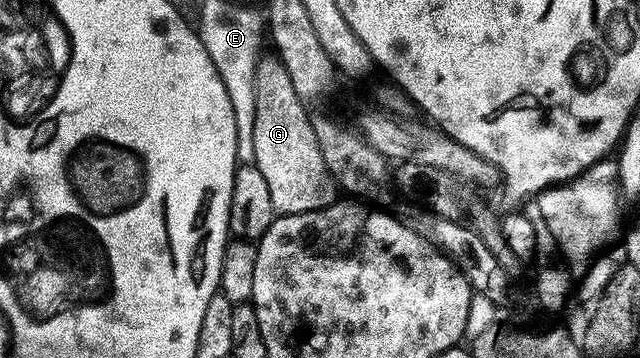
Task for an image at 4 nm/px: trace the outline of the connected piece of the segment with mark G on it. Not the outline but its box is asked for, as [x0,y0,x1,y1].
[253,56,337,214]

